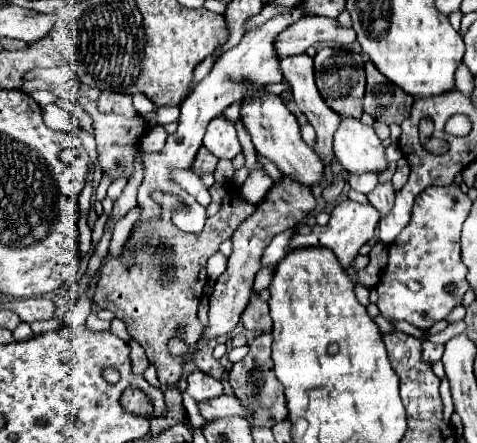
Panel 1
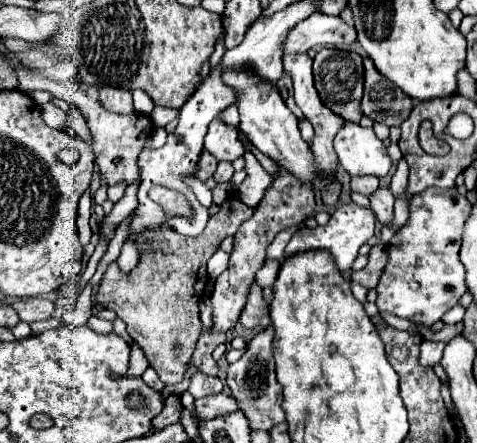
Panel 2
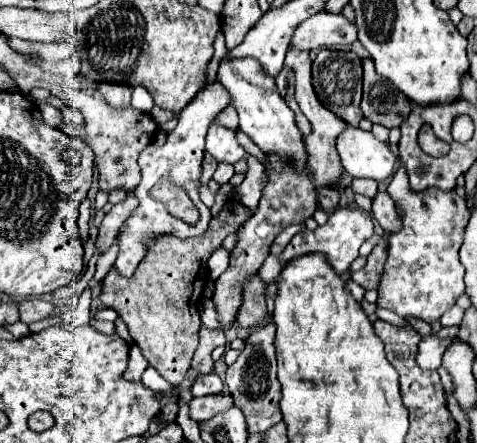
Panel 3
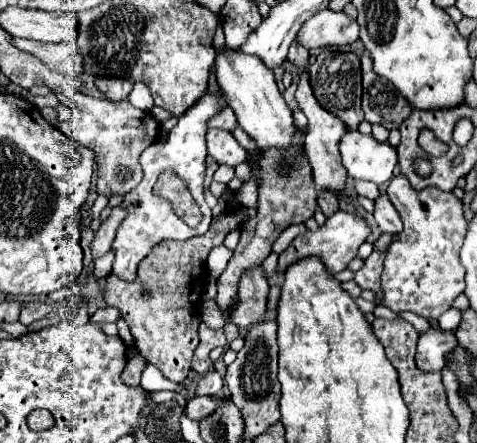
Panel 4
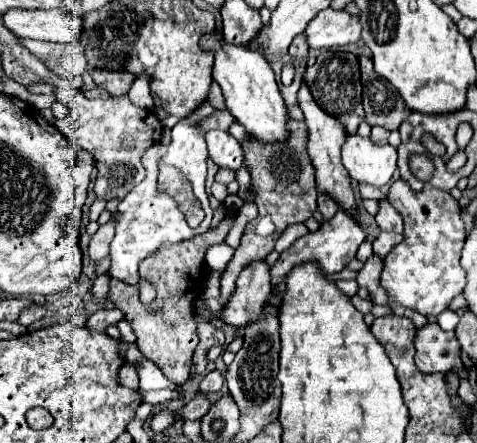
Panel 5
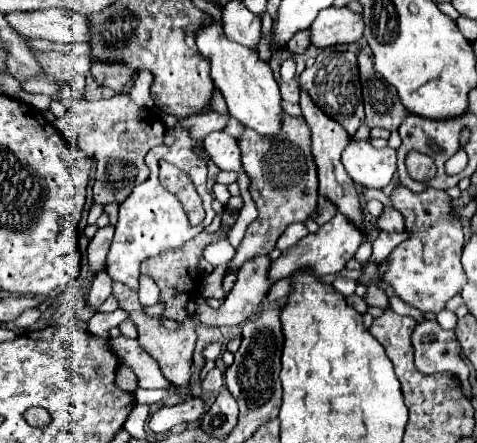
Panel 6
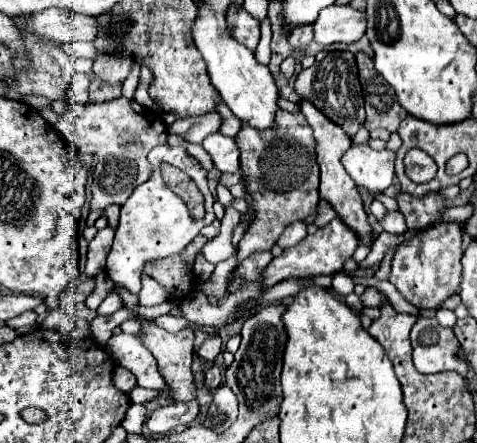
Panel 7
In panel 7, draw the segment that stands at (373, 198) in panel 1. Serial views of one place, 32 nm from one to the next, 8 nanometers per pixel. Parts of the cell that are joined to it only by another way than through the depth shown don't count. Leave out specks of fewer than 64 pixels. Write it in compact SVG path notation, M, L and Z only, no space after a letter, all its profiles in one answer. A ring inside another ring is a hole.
M388 212L388 216L386 216L380 224L382 224L382 228L384 228L386 232L390 232L390 234L404 234L404 232L408 230L404 216L398 214L398 212Z

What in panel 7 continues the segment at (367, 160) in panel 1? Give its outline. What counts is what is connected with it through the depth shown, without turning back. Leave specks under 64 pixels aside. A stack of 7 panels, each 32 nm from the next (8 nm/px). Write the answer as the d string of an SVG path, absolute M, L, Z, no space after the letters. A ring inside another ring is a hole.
M368 144L352 146L342 164L350 178L370 190L370 192L384 192L394 180L394 152L390 150L372 150Z

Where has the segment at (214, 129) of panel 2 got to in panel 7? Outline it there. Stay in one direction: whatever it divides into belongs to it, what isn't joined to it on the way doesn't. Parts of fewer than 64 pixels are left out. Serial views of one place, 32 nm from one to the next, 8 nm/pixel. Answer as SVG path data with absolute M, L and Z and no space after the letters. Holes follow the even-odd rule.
M214 132L204 140L202 146L212 156L212 162L220 172L238 172L240 170L240 152L238 152L234 138Z

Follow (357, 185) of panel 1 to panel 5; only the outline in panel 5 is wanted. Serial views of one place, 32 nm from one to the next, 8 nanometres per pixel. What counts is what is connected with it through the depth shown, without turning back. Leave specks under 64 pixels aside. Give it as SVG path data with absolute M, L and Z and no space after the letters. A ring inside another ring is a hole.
M366 183L359 184L359 191L364 199L381 200L384 198L384 194L379 188Z

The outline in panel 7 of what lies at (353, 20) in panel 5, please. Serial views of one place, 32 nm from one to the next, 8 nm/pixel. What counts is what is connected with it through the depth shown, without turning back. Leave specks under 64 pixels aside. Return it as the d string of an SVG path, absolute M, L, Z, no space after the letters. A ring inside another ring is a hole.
M332 4L320 12L314 22L314 40L318 44L334 44L334 42L356 42L366 32L364 10L356 10L352 6Z

